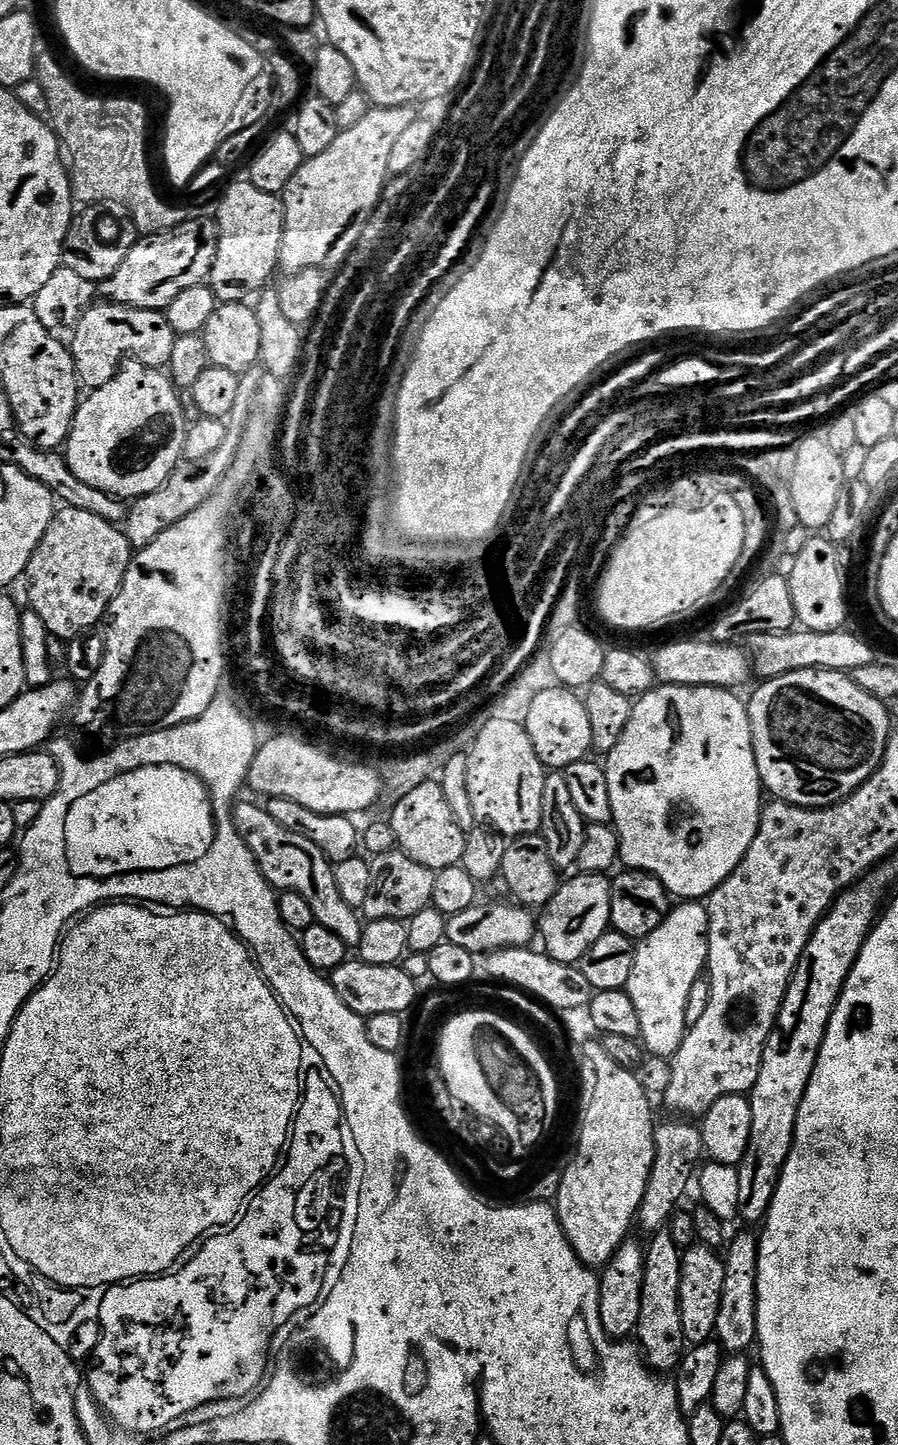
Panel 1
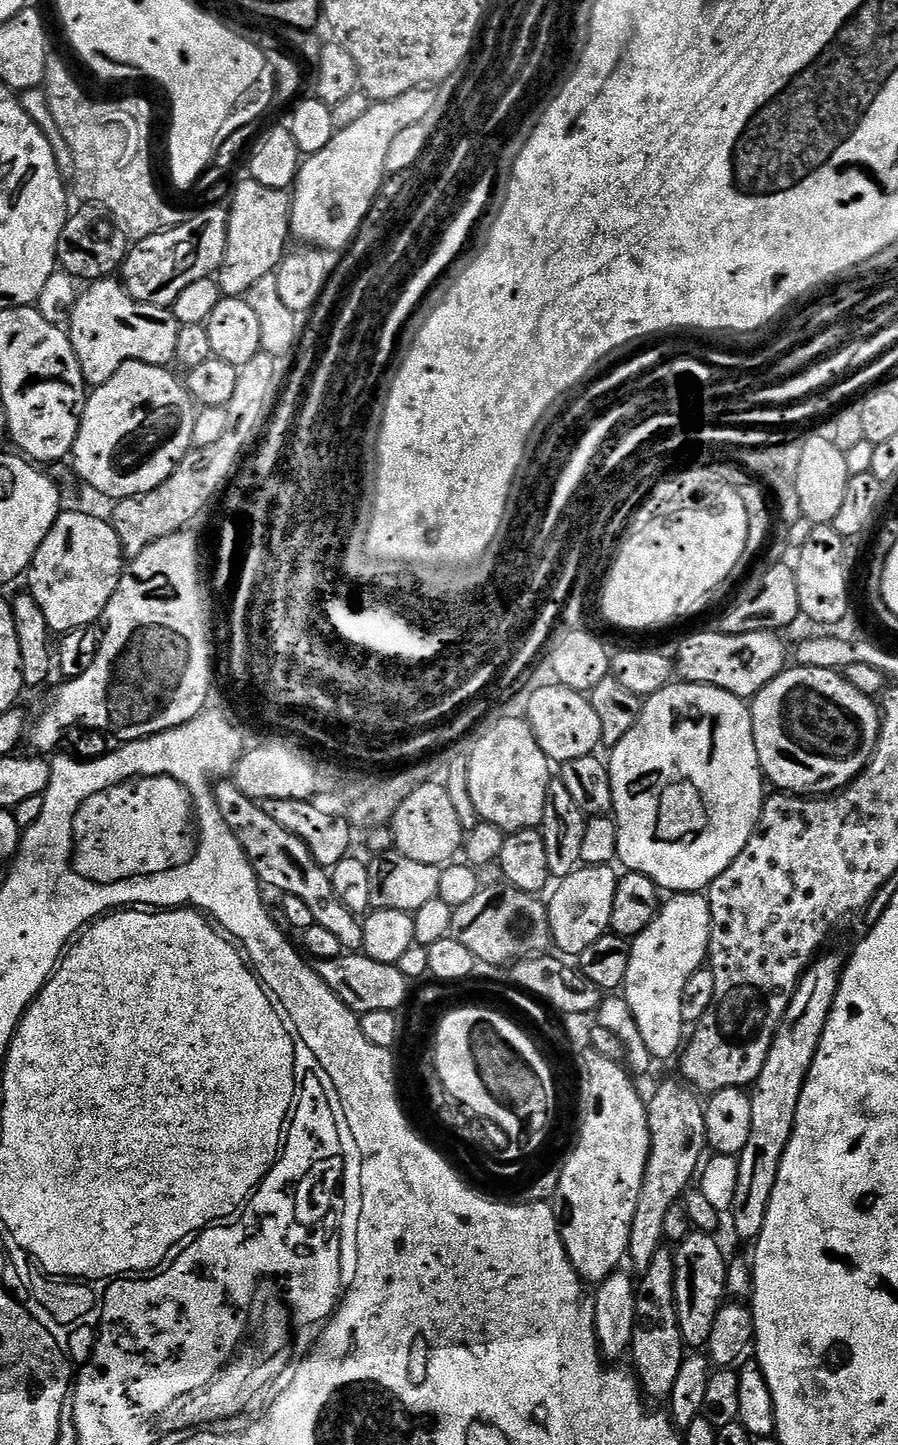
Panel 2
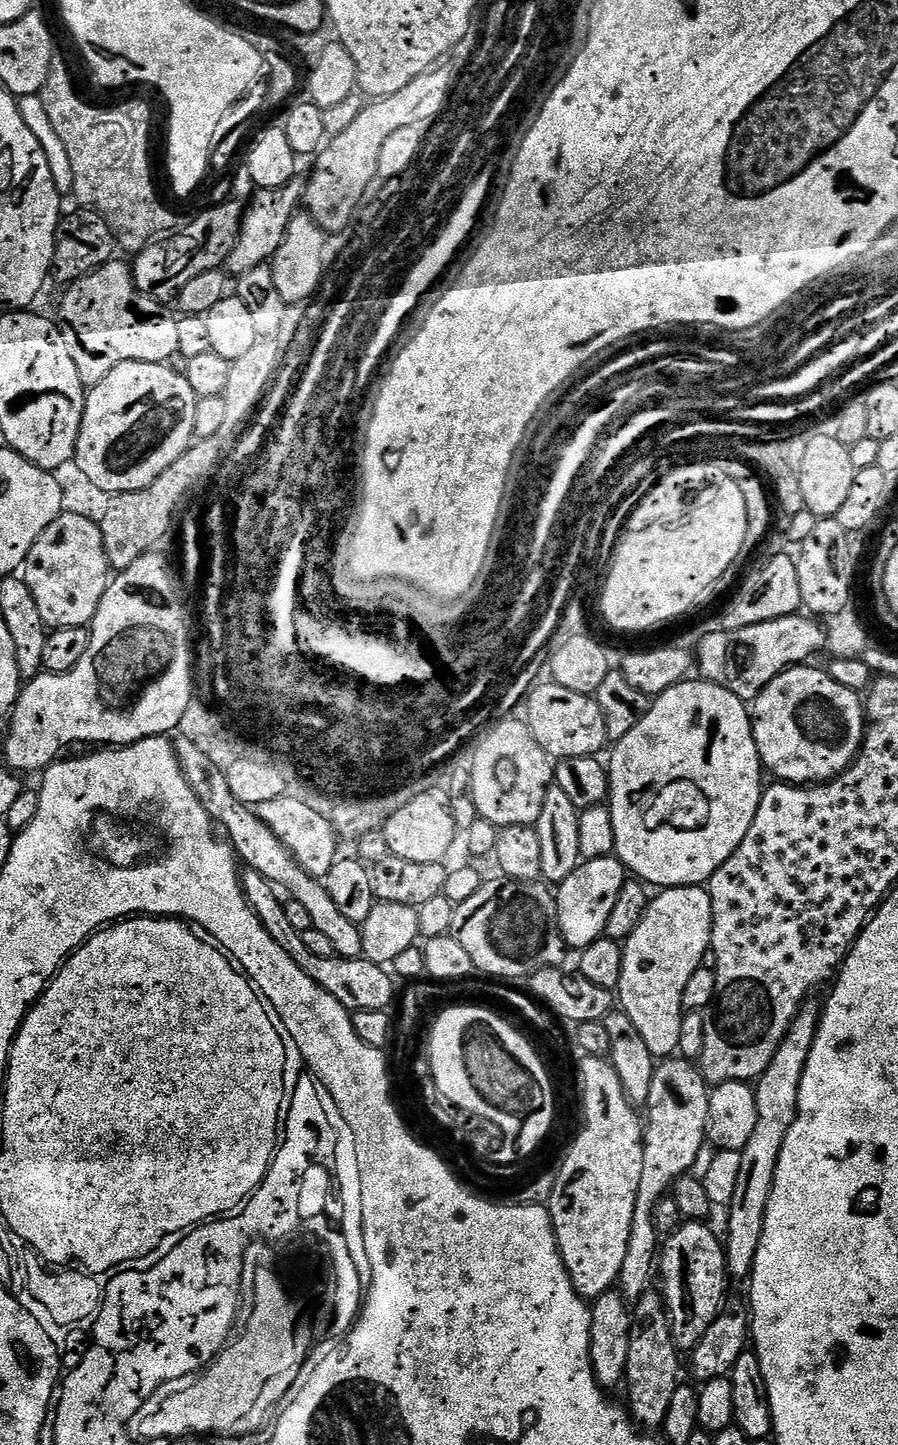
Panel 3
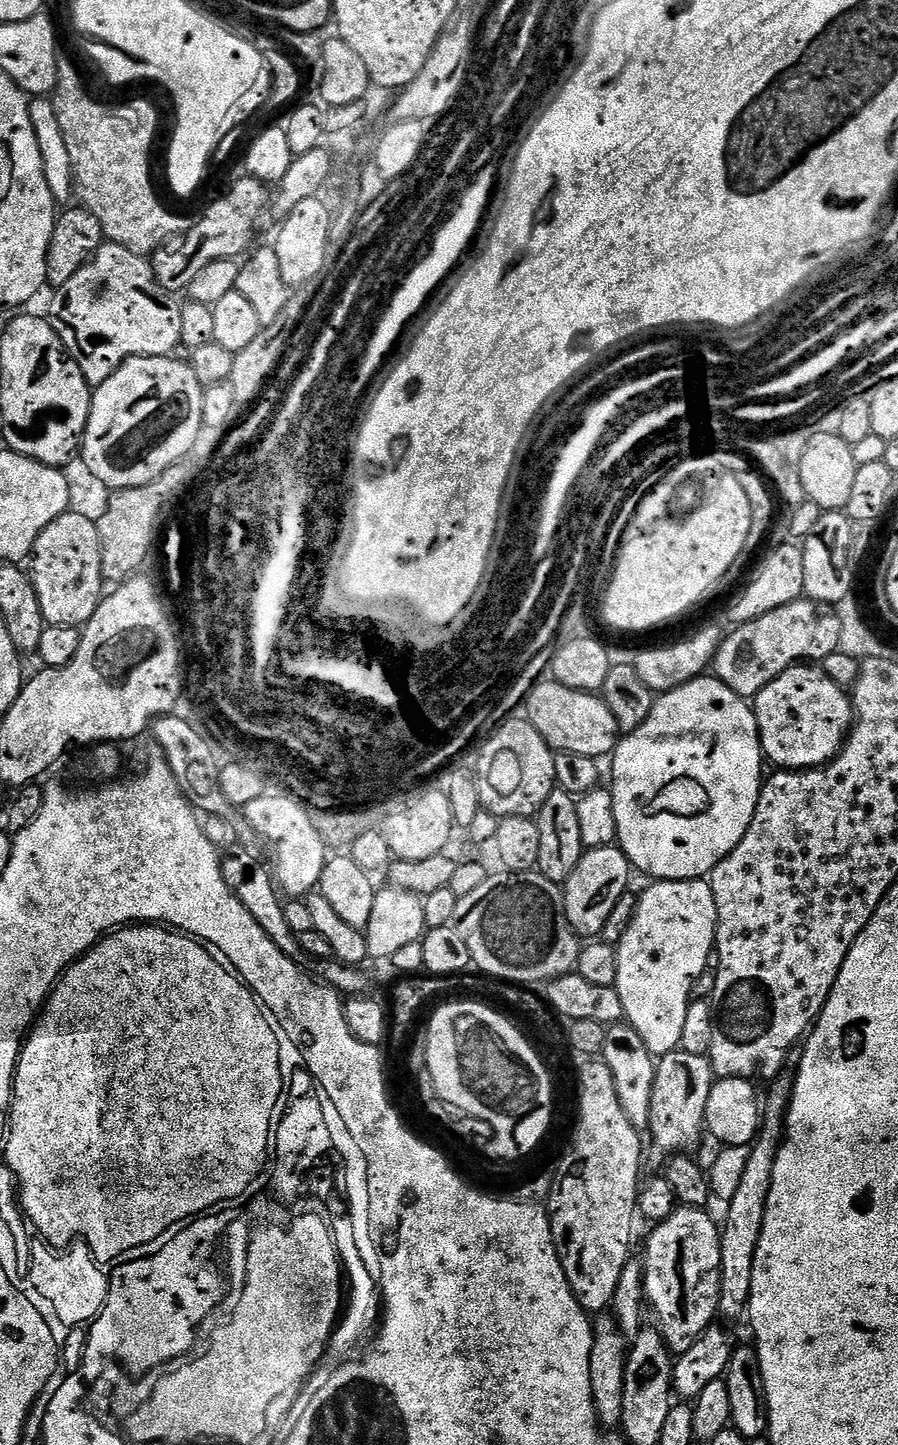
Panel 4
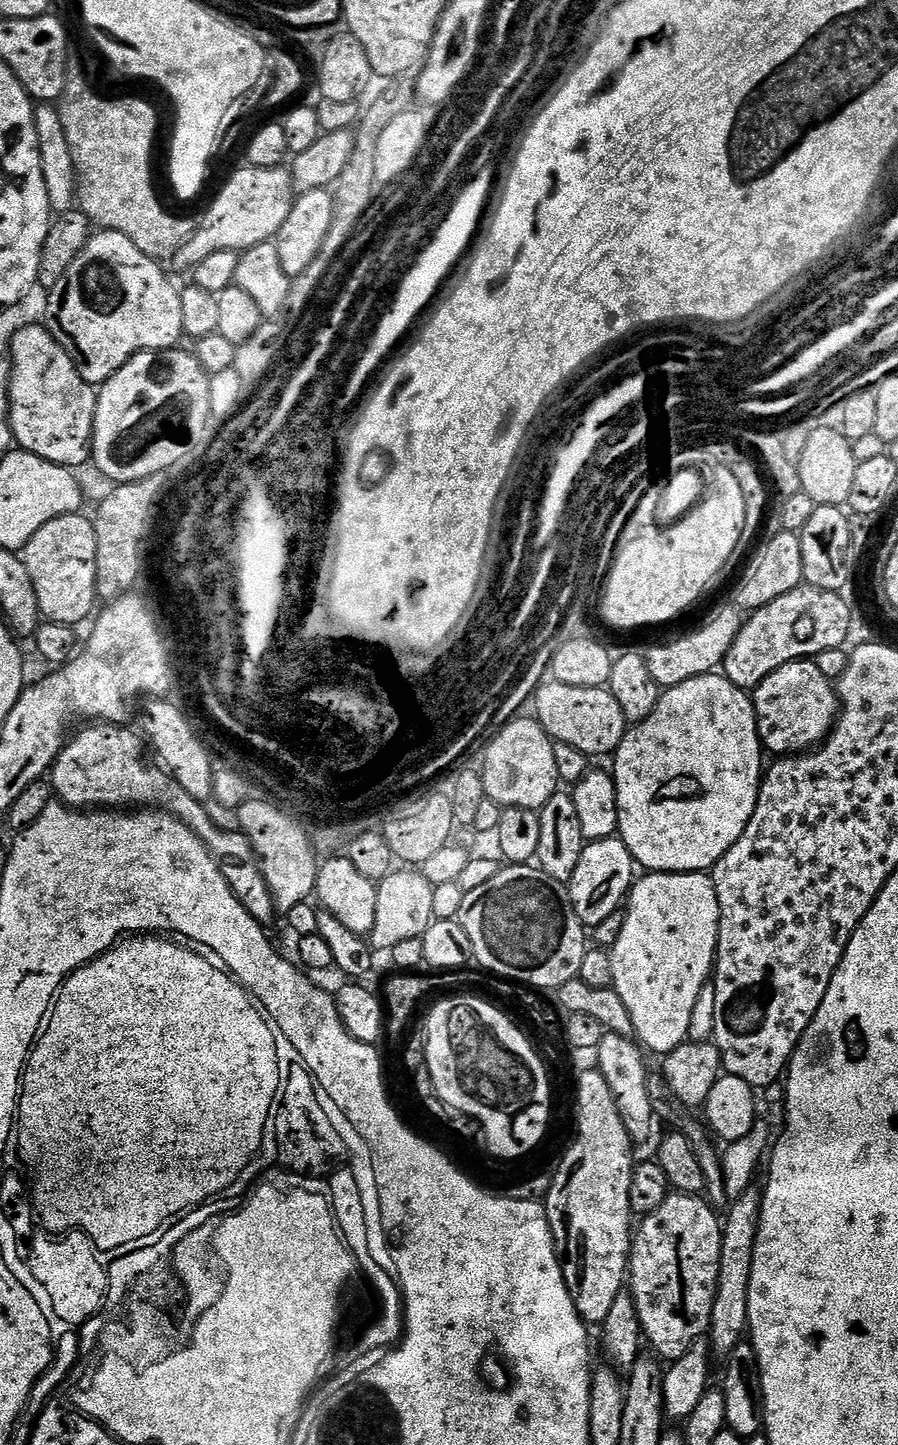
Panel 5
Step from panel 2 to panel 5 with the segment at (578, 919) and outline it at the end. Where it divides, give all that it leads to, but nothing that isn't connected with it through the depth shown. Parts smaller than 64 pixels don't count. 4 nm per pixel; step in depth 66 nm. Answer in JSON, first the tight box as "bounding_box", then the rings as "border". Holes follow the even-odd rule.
{"bounding_box":[567,838,638,929],"border":[[[613,838],[585,843],[582,858],[578,858],[578,867],[567,882],[570,902],[574,902],[574,914],[578,914],[578,918],[589,929],[596,928],[598,922],[617,912],[625,903],[637,872],[638,865],[623,840]]]}

